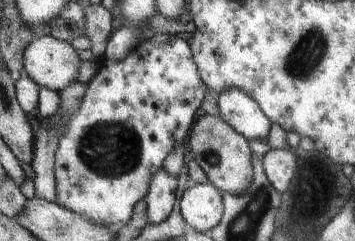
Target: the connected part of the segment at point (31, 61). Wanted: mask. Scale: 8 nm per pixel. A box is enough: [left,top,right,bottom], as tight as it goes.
[24,32,83,93]

